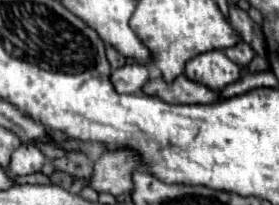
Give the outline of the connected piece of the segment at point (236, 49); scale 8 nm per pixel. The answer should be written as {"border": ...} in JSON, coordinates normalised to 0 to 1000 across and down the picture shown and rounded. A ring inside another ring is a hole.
{"border":[[[853,200],[853,220],[839,220],[839,229],[824,229],[824,239],[803,239],[803,259],[810,259],[810,278],[824,278],[846,317],[889,317],[889,307],[903,298],[903,278],[910,278],[910,249],[903,249],[896,220],[875,210],[875,200]]]}

